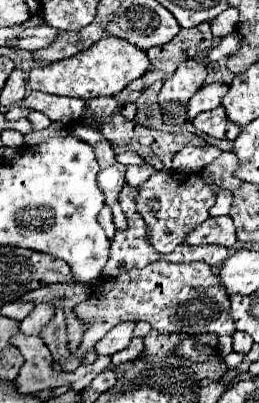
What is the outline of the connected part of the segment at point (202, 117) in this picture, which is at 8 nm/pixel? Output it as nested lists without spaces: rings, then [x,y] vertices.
[[[219,106],[213,112],[203,112],[193,120],[193,126],[213,138],[225,138],[225,128],[227,128],[227,116],[225,108]]]

